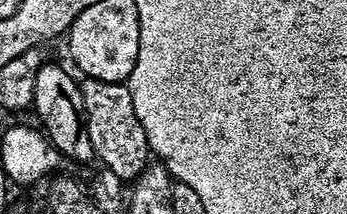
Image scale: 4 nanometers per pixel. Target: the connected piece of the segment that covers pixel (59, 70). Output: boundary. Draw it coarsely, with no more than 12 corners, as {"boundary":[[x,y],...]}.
{"boundary":[[36,71],[32,113],[63,158],[93,162],[79,78]]}

